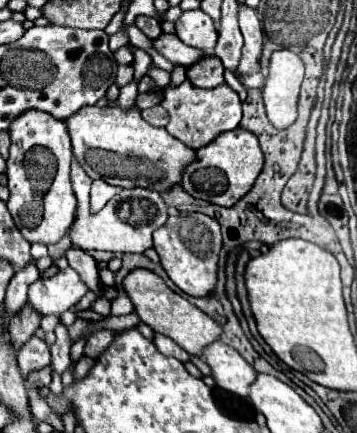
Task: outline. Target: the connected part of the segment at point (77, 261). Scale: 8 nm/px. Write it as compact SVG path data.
M71 247L67 251L67 261L69 261L69 267L73 267L81 275L81 281L87 283L89 291L93 291L97 297L103 297L103 289L99 287L99 273L97 273L95 259L85 255L81 249Z

